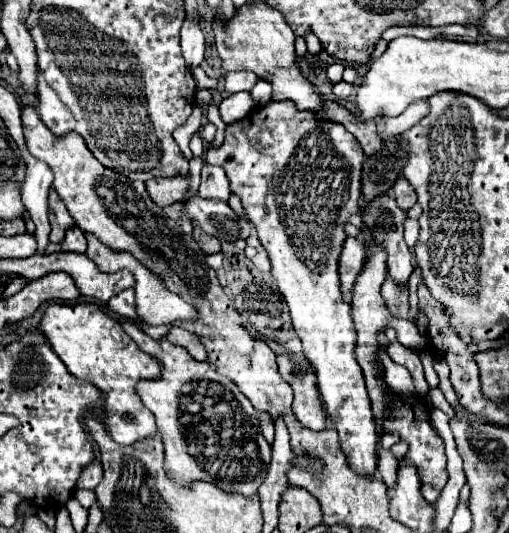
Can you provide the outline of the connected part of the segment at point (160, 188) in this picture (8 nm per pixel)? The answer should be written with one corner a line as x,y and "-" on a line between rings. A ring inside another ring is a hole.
175,175
165,179
149,179
145,185
153,201
161,207
167,207
183,201
183,197
189,193
189,179
189,175

